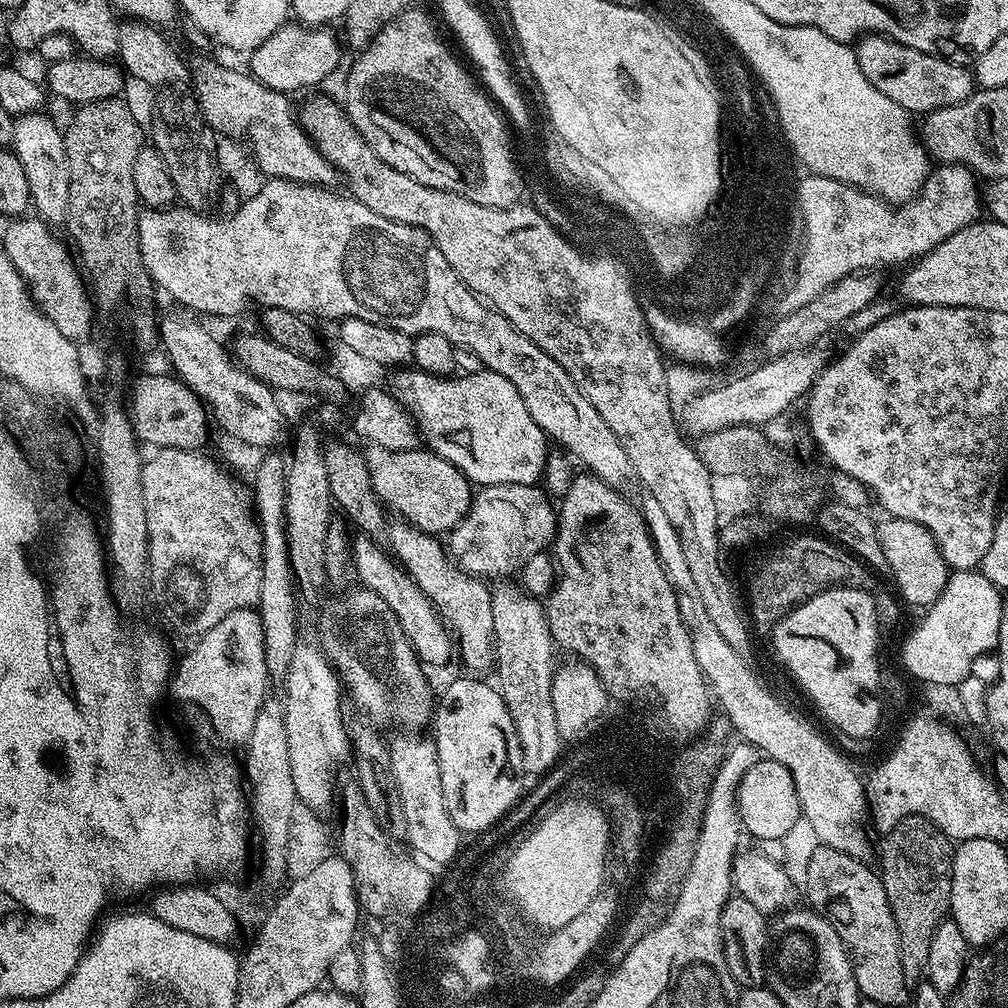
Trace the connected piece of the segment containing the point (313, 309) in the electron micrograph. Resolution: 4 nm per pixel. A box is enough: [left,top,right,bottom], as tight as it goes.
[138,178,634,489]

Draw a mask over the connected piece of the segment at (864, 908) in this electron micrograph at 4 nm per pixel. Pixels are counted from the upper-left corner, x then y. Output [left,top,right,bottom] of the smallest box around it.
[803,846,906,1006]

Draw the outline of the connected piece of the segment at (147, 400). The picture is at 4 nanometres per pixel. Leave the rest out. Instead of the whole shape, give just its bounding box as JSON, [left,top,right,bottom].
[130,375,210,448]

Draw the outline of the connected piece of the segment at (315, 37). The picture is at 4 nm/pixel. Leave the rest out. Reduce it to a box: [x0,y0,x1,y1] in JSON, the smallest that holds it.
[250,22,340,94]

